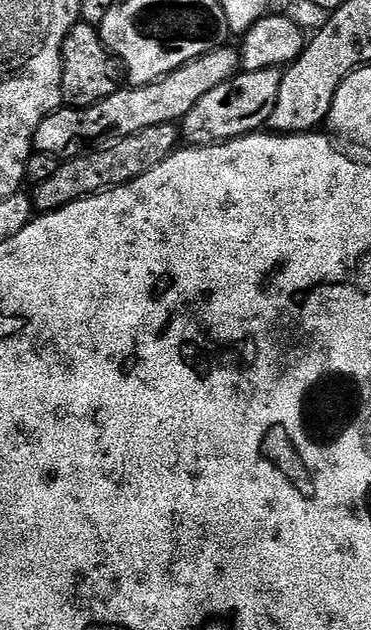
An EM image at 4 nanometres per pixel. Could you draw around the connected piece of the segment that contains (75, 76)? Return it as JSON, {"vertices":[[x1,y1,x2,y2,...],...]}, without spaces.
{"vertices":[[79,22,67,34,61,51,61,98,68,107,86,108,111,98,123,87,123,65,92,24]]}

